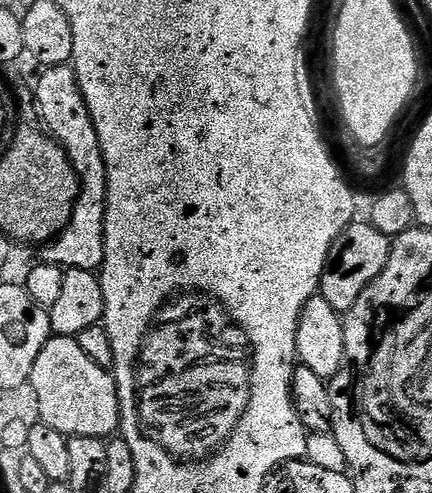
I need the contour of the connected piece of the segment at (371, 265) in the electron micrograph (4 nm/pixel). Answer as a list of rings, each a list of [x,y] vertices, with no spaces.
[[[353,222],[346,231],[334,242],[334,246],[328,252],[328,266],[320,279],[320,291],[318,293],[338,313],[345,313],[358,302],[362,290],[386,270],[386,262],[390,258],[392,240],[382,230],[378,230],[370,222]]]

